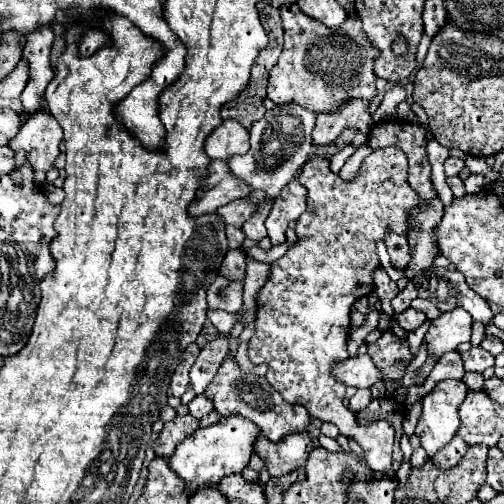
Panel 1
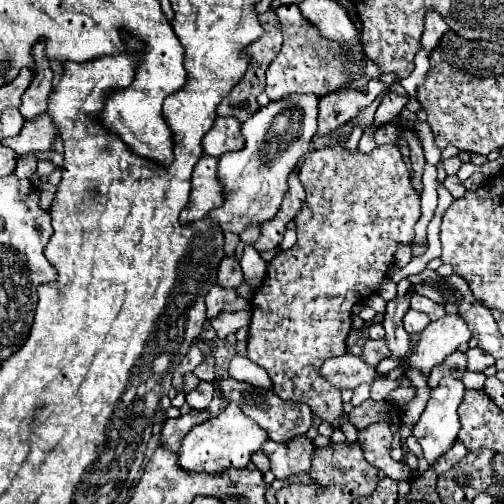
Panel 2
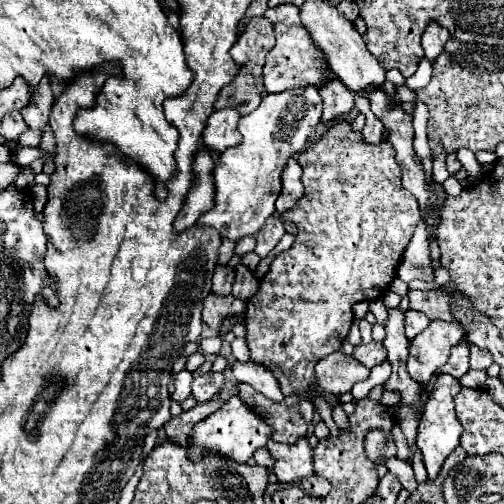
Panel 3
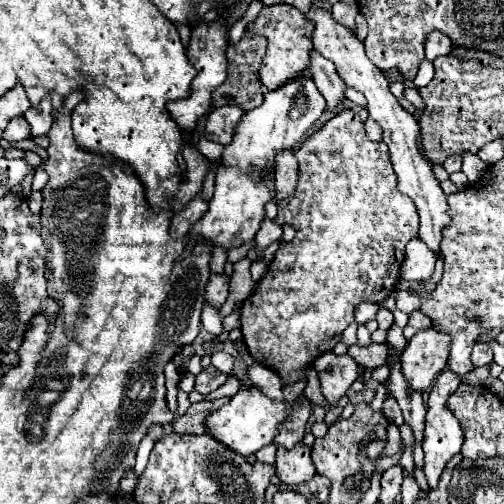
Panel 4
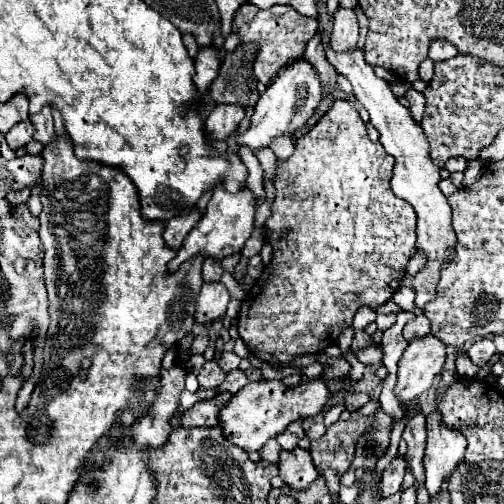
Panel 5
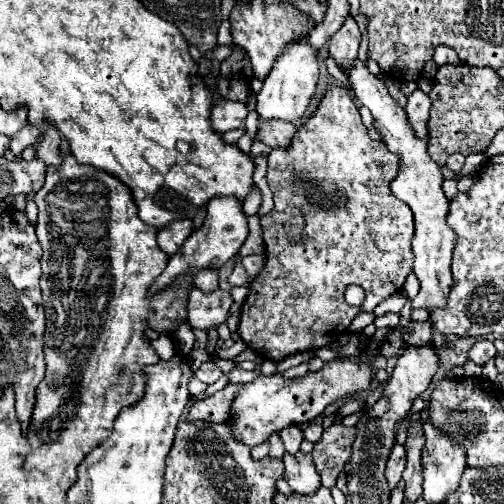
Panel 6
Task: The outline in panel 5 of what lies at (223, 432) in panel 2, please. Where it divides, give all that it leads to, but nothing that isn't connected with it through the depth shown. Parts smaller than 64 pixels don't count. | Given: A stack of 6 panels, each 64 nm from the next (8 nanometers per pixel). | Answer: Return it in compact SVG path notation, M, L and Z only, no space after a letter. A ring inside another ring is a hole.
M280 380L250 382L242 390L238 390L218 412L218 426L224 432L224 438L228 438L232 444L244 448L244 452L250 454L260 450L266 444L266 440L284 432L284 428L290 422L316 416L324 408L328 398L330 390L322 380L298 384L294 388L288 388Z

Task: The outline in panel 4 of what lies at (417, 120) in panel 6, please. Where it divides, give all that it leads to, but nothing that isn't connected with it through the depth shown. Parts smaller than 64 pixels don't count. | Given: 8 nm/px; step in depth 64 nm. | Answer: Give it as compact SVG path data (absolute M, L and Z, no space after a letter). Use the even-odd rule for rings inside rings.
M404 88L404 98L416 106L416 114L422 114L422 110L424 110L424 100L422 100L422 96L418 94L418 90L414 90L414 88Z

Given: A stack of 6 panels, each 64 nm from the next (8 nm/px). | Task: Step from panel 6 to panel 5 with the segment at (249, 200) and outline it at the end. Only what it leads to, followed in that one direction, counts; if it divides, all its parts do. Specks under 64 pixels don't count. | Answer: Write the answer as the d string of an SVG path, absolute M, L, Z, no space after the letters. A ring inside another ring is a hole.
M240 148L240 158L248 170L248 176L246 176L246 186L254 192L258 200L256 201L256 207L260 206L265 201L265 191L263 184L263 170L258 162L258 158L248 150L248 148Z

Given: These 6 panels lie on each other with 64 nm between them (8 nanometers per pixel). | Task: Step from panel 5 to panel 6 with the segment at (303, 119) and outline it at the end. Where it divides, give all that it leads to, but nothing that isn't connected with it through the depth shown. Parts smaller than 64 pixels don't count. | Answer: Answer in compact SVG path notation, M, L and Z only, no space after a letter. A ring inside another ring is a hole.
M306 40L288 44L288 48L284 48L278 60L274 62L272 72L266 76L264 86L256 96L258 122L282 120L282 122L296 124L306 114L310 100L316 94L316 84L318 84L318 60L314 48Z

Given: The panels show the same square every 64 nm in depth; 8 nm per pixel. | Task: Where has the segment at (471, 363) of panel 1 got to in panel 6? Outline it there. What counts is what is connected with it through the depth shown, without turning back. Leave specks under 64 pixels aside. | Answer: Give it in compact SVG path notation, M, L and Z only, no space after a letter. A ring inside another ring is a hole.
M478 340L472 348L470 348L470 352L468 352L468 358L472 360L472 362L476 362L478 366L484 366L488 360L492 360L496 356L496 348L494 348L494 344L490 342L490 340Z

